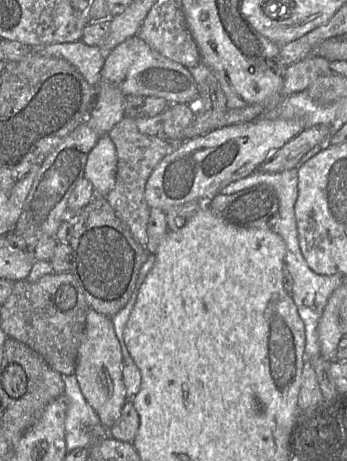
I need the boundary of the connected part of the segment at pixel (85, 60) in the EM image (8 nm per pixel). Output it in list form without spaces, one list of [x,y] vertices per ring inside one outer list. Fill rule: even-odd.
[[[79,40],[70,43],[50,44],[34,49],[44,56],[67,60],[76,67],[89,84],[96,87],[100,84],[101,71],[107,53],[99,47],[85,44]]]

